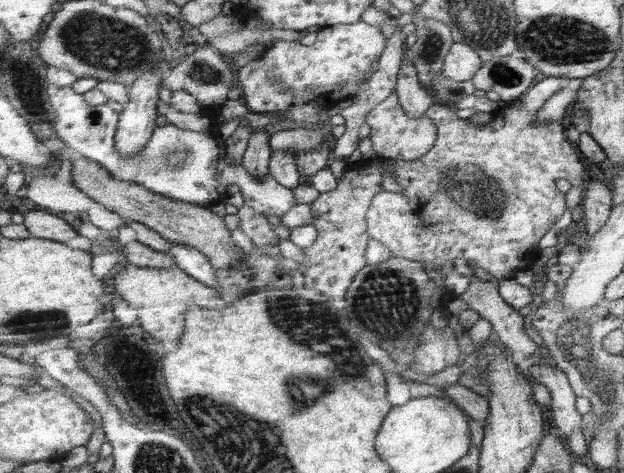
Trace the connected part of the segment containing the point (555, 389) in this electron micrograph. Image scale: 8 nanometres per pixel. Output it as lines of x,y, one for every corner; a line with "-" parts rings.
546,361
532,365
529,371
539,383
550,389
552,395
551,425
555,425
554,428
565,439
574,433
574,429
581,429
584,433
583,415
579,412
576,403
578,397
566,376
566,372
560,367
551,367

